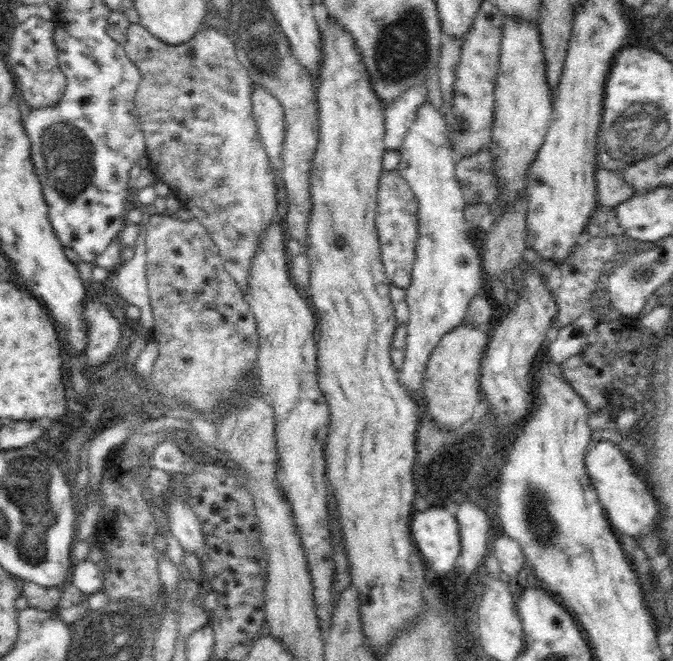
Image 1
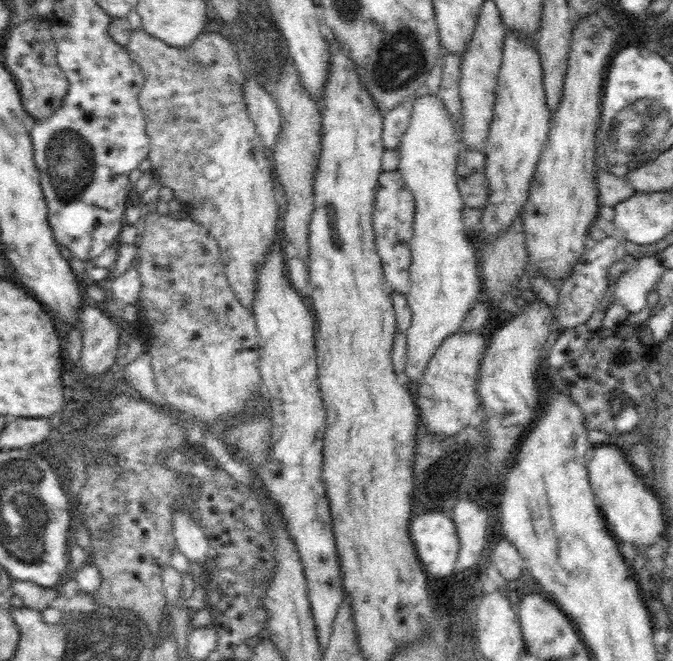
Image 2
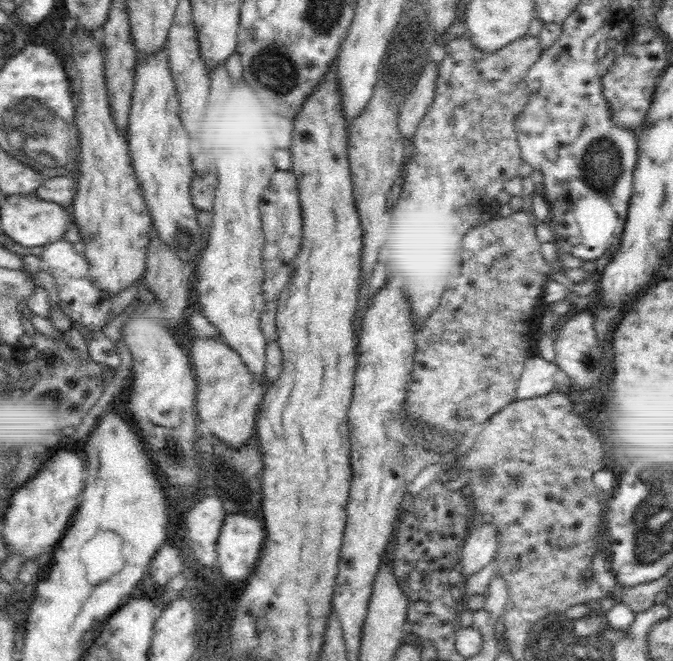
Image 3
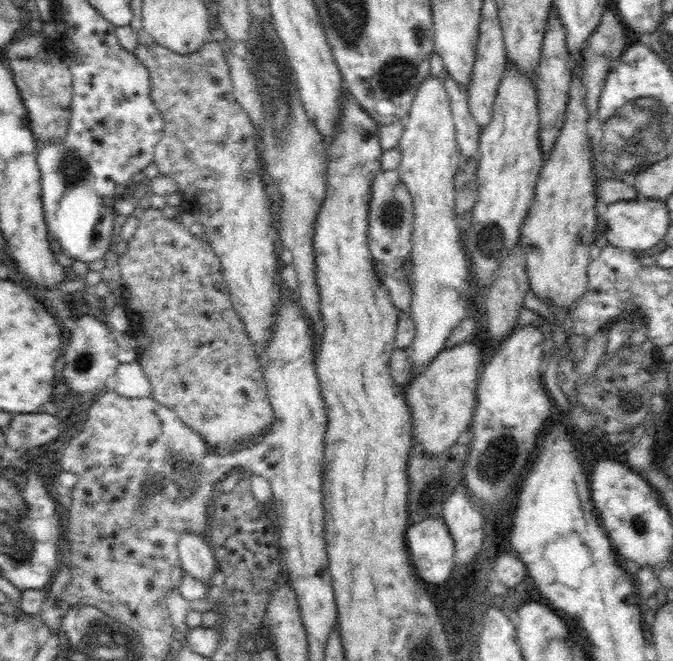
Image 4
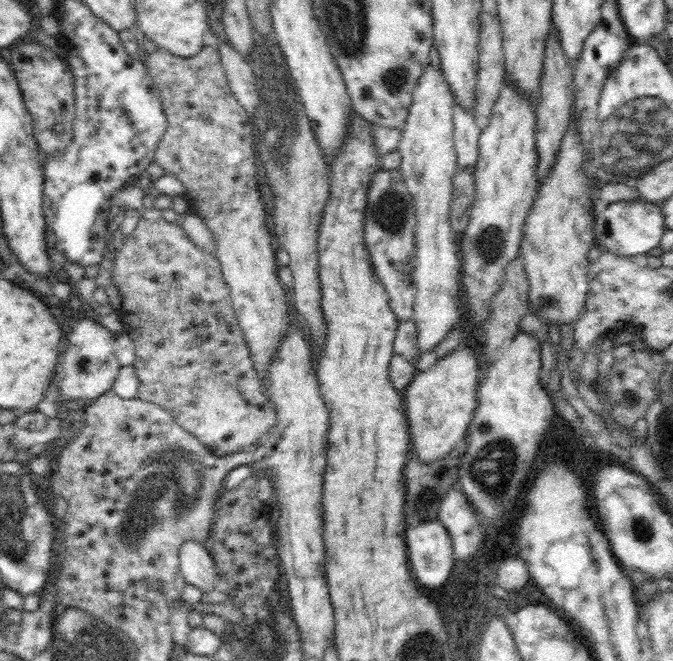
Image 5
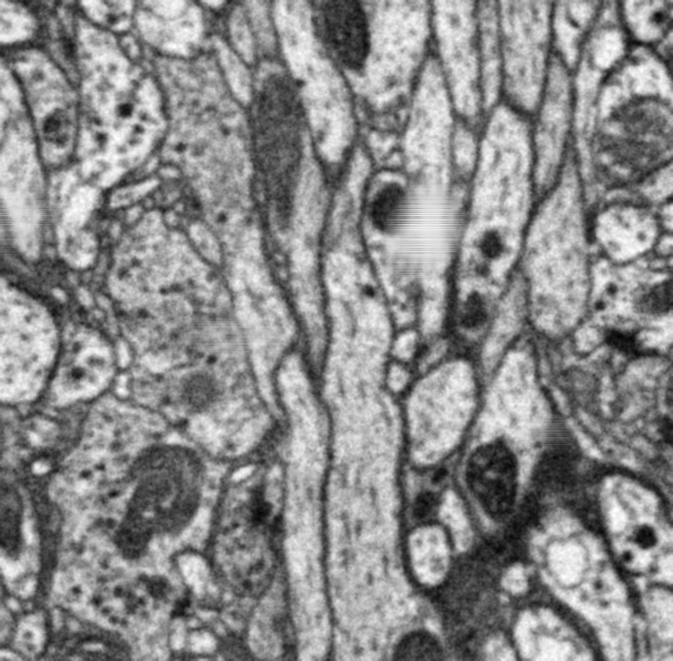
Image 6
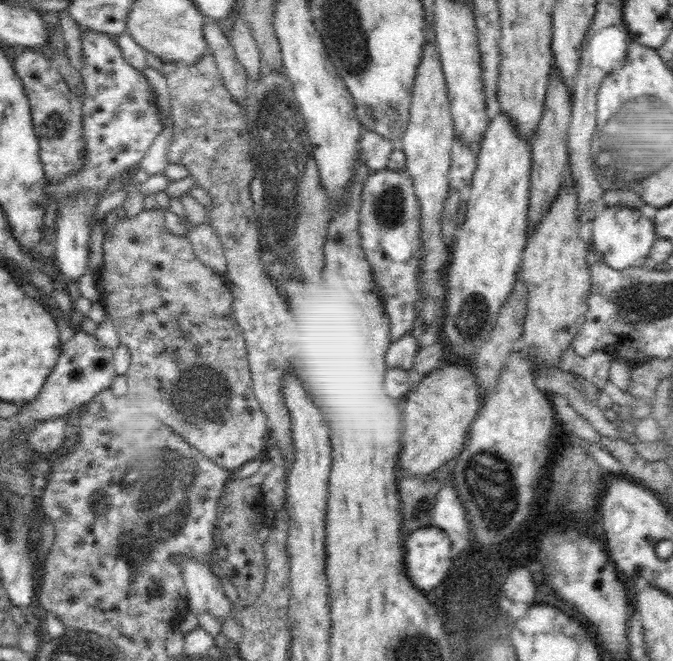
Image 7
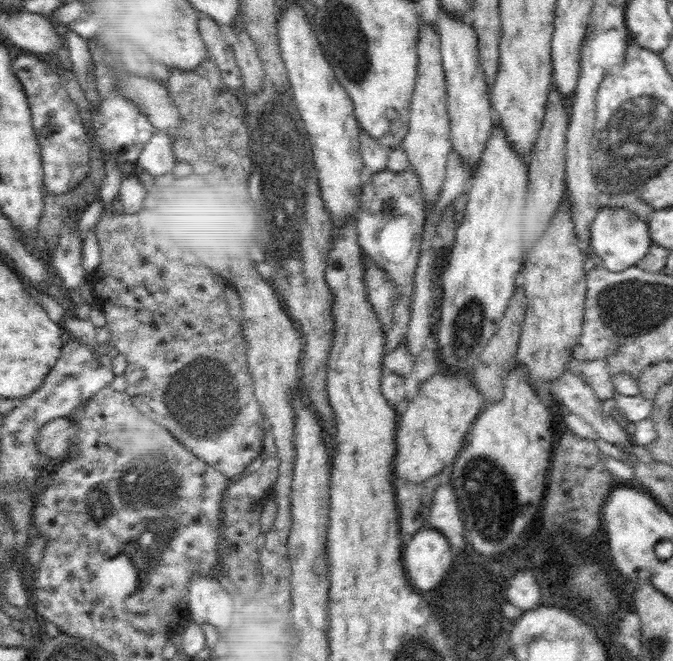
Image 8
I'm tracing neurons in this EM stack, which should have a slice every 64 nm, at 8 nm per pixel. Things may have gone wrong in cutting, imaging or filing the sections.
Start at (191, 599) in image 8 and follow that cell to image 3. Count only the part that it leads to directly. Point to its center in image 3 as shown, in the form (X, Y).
(480, 545)

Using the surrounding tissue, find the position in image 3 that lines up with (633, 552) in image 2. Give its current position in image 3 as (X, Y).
(39, 552)

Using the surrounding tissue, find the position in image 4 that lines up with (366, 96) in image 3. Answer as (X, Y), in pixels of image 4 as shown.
(306, 96)

